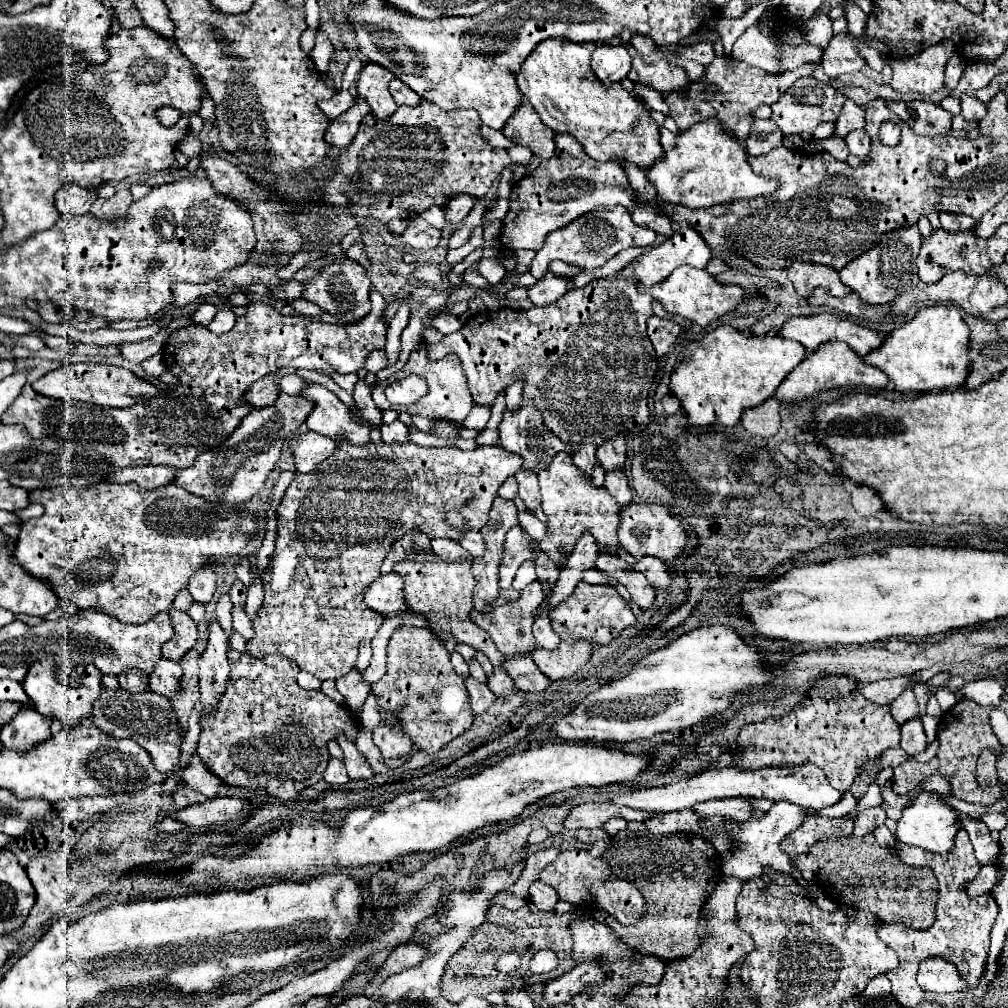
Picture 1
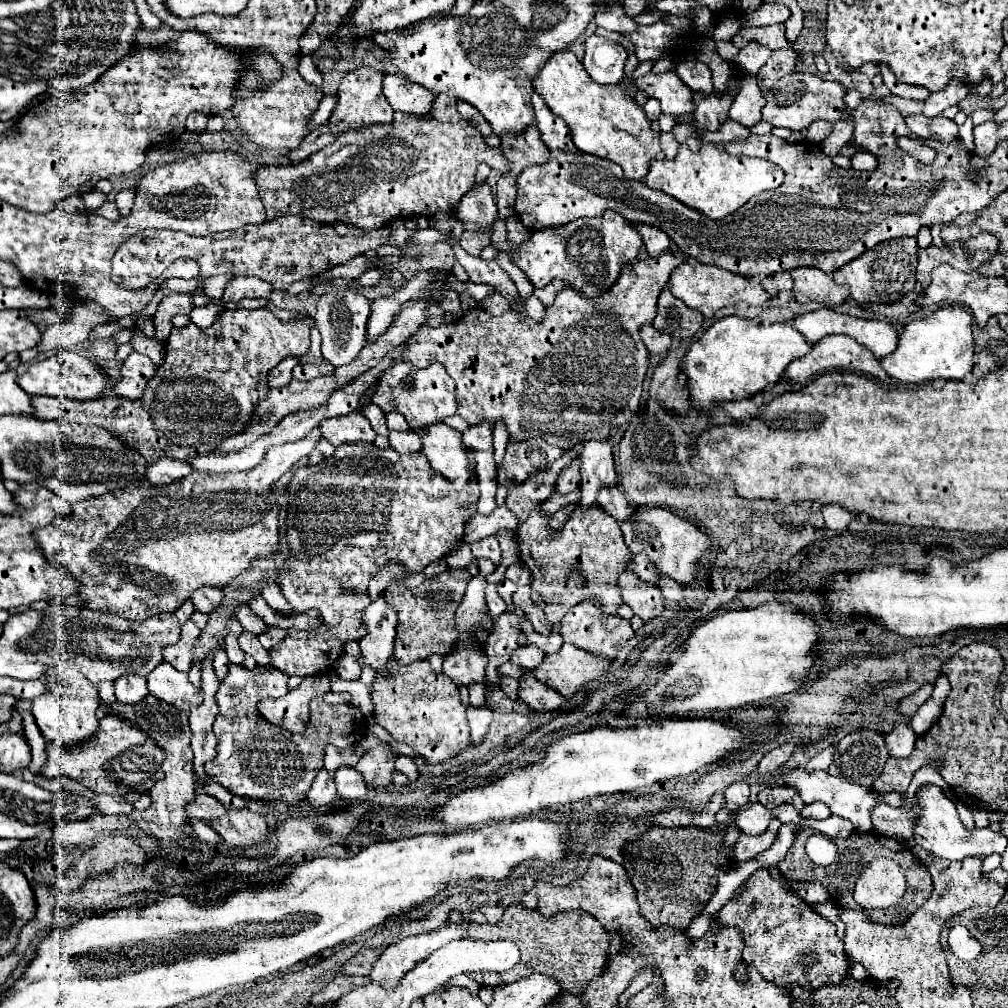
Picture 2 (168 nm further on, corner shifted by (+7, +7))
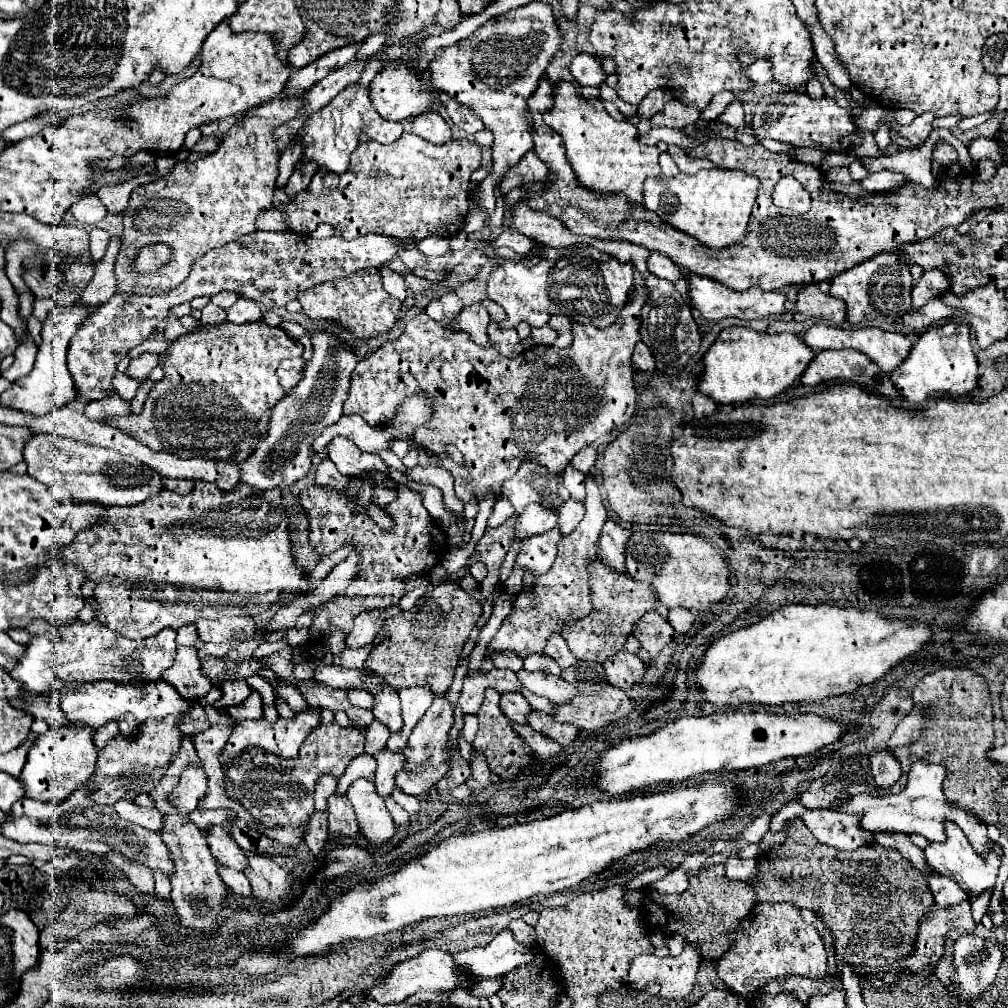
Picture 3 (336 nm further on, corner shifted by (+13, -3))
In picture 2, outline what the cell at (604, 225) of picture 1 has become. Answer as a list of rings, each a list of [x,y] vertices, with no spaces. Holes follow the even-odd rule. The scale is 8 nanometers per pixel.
[[[605,212],[601,218],[581,218],[557,228],[535,230],[511,258],[523,270],[535,288],[543,288],[555,278],[573,286],[585,298],[597,298],[617,282],[621,268],[633,262],[641,250],[641,234],[617,212]]]

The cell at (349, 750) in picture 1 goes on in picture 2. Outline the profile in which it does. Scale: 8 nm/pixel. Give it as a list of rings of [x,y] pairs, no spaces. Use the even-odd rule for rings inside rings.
[[[347,766],[339,768],[335,772],[335,786],[337,786],[337,796],[343,802],[357,804],[357,802],[367,800],[367,786],[365,786],[361,774],[357,774],[357,770],[353,770],[353,768],[347,768]]]

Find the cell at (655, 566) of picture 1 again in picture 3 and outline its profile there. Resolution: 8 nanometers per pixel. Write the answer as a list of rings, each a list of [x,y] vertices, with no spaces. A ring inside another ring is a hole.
[[[671,608],[667,620],[671,622],[671,626],[673,626],[679,634],[687,634],[687,632],[691,630],[693,622],[695,622],[695,614],[689,612],[689,610],[685,610],[685,608]]]

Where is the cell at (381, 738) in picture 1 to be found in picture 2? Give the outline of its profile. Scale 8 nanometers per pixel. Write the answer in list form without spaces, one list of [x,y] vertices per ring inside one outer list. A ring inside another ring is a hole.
[[[381,744],[379,748],[373,748],[363,754],[355,770],[363,776],[367,786],[373,788],[387,788],[391,786],[391,776],[395,772],[393,768],[395,756],[389,756],[389,744]]]

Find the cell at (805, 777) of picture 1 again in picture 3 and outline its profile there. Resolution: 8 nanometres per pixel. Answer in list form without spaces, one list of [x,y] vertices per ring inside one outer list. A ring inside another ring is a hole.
[[[917,760],[911,770],[909,770],[909,778],[907,778],[907,786],[901,794],[893,794],[893,796],[873,796],[873,794],[857,794],[857,796],[849,796],[845,800],[837,798],[831,802],[831,806],[837,810],[837,812],[843,812],[843,814],[855,814],[859,816],[859,828],[867,830],[867,832],[875,832],[879,828],[887,828],[887,830],[897,830],[897,832],[905,832],[905,834],[911,834],[911,832],[917,832],[917,834],[923,834],[927,840],[945,840],[945,832],[943,832],[943,820],[951,820],[955,822],[963,832],[965,836],[971,840],[971,844],[975,844],[975,848],[979,850],[979,854],[987,854],[989,848],[993,848],[999,856],[1003,854],[1001,846],[991,842],[987,838],[987,826],[977,820],[977,816],[961,810],[961,808],[955,808],[951,804],[947,804],[945,796],[943,796],[943,780],[945,780],[945,766],[941,764],[933,764],[933,762],[927,762],[927,760]]]

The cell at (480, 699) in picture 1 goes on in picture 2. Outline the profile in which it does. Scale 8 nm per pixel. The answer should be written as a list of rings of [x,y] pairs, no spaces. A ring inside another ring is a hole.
[[[469,706],[467,708],[467,720],[469,720],[469,726],[471,726],[471,742],[475,746],[483,744],[483,740],[487,736],[487,730],[489,730],[489,724],[493,720],[491,708],[489,706],[481,706],[481,708]]]

